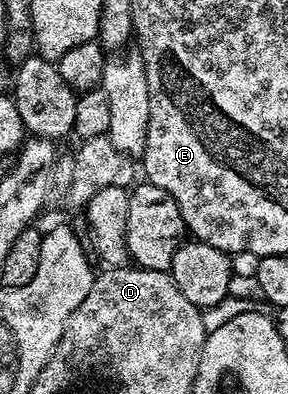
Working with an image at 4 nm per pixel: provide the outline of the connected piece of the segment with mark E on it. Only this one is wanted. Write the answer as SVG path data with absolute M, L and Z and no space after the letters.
M145 70L148 80L148 138L140 157L147 183L167 190L180 207L187 231L199 242L206 238L206 140L198 132L198 124L190 120L190 112L182 112L174 104L174 96L162 88L162 80L154 80L154 72Z

